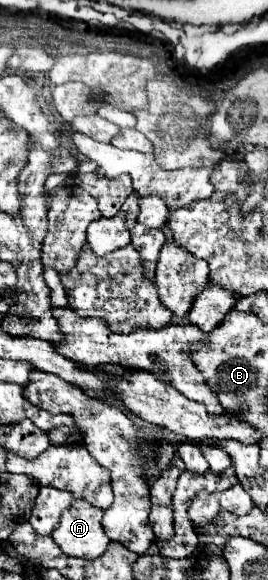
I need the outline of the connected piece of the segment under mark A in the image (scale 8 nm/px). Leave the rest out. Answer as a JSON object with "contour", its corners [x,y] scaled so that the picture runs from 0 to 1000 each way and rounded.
{"contour":[[[287,860],[228,884],[220,905],[198,912],[190,926],[257,960],[362,964],[407,940],[407,926],[377,909],[377,891],[377,878],[332,874],[332,867]]]}

